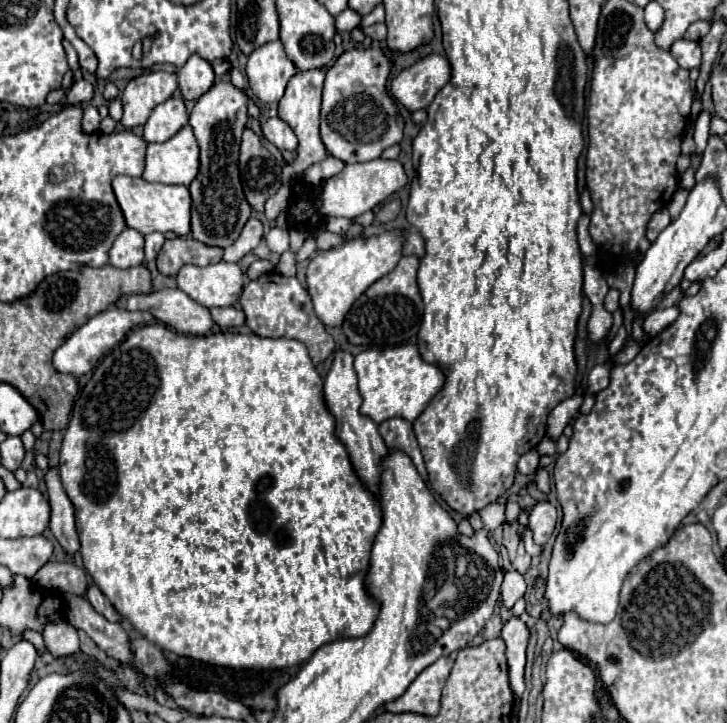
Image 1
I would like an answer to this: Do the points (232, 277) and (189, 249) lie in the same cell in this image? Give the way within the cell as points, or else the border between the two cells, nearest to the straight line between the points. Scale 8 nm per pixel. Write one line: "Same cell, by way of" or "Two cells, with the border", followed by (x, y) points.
Two cells, with the border (175, 277), (178, 275), (180, 268), (182, 268), (182, 266), (185, 266), (186, 264), (208, 266), (208, 264), (217, 264), (218, 262), (223, 261)

